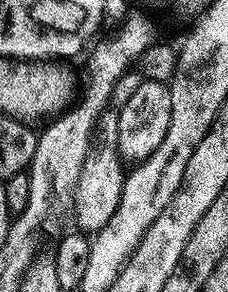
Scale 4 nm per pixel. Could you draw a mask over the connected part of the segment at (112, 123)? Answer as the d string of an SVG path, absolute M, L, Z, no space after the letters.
M131 69L112 89L110 106L106 108L102 118L98 120L94 132L90 152L86 155L84 165L80 169L78 183L74 186L74 201L72 210L78 218L78 223L83 232L93 233L99 231L108 223L112 213L116 211L116 205L120 203L120 193L124 189L128 171L124 166L124 160L118 148L118 111L124 109L128 97L136 93L138 86L144 82L142 72L138 69Z

